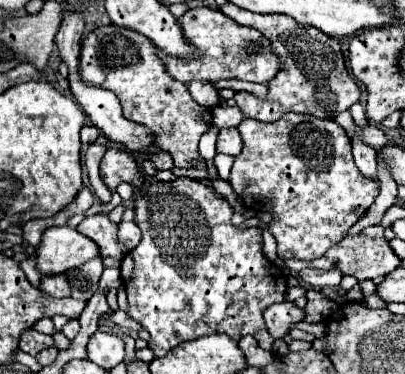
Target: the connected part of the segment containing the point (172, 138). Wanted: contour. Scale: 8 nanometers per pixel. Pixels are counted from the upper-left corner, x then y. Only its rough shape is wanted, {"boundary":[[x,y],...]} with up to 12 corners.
{"boundary":[[115,25],[81,43],[85,85],[113,91],[177,167],[199,157],[211,111],[145,35]]}

